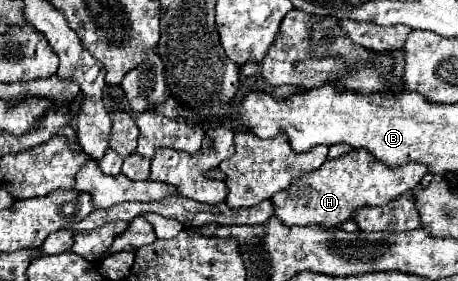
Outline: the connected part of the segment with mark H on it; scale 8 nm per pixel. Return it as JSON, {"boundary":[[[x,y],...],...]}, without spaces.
{"boundary":[[[352,150],[336,160],[326,160],[322,168],[294,180],[290,188],[272,196],[276,216],[288,224],[322,224],[338,226],[344,220],[352,218],[352,210],[360,206],[384,206],[396,196],[412,190],[422,176],[428,172],[424,164],[406,164],[400,168],[388,168],[380,164],[366,150]]]}

